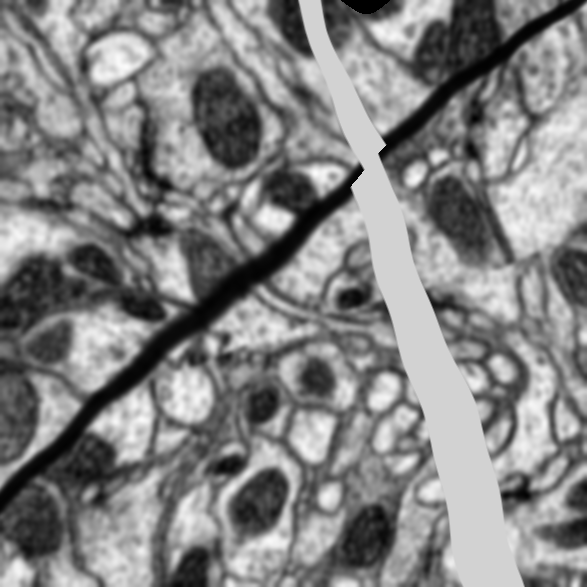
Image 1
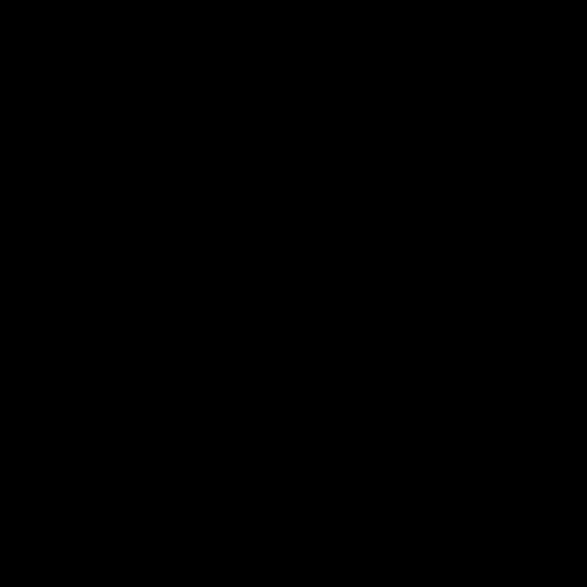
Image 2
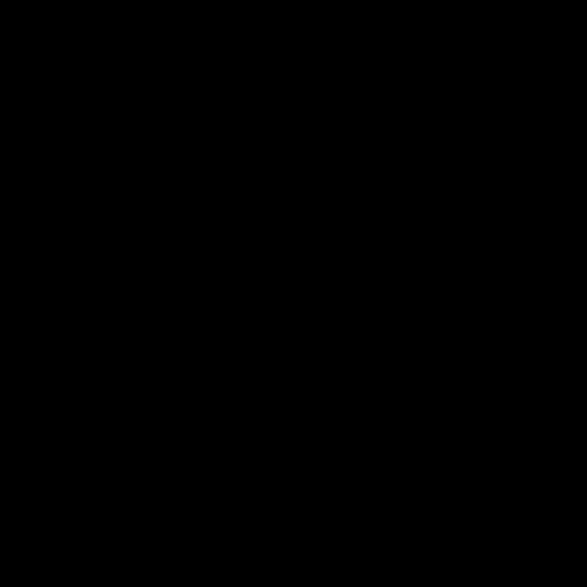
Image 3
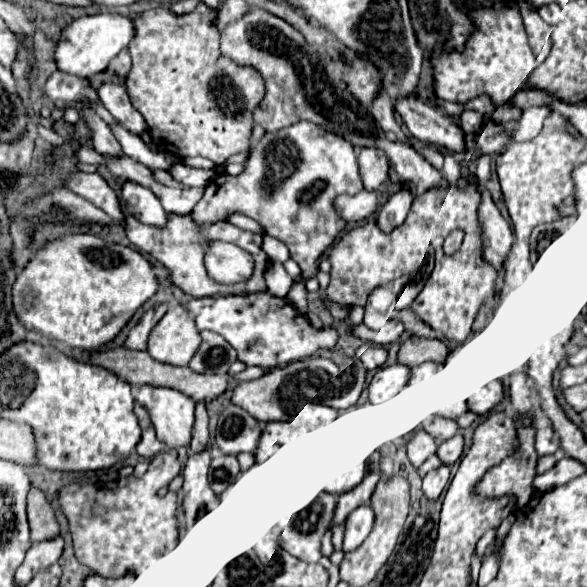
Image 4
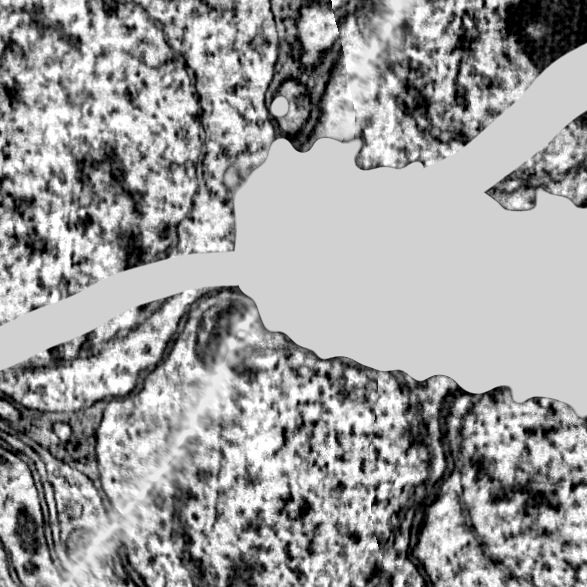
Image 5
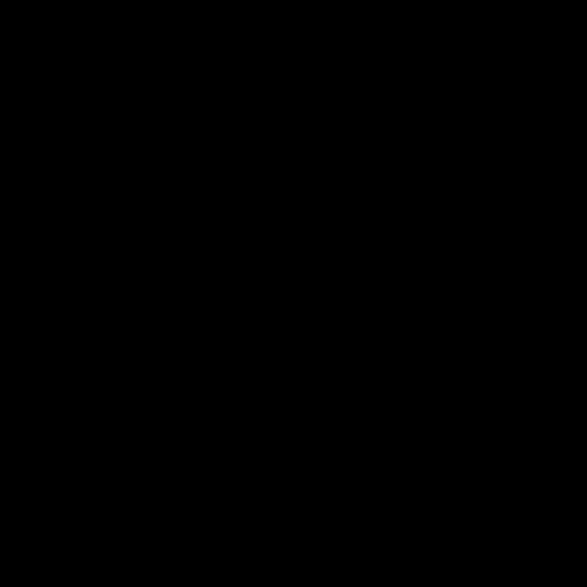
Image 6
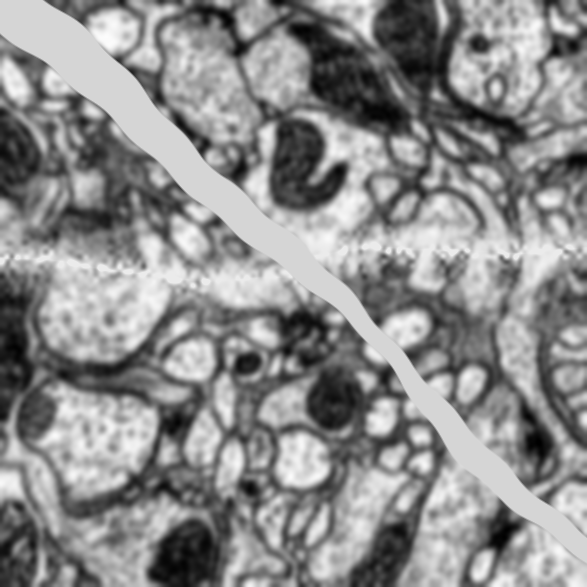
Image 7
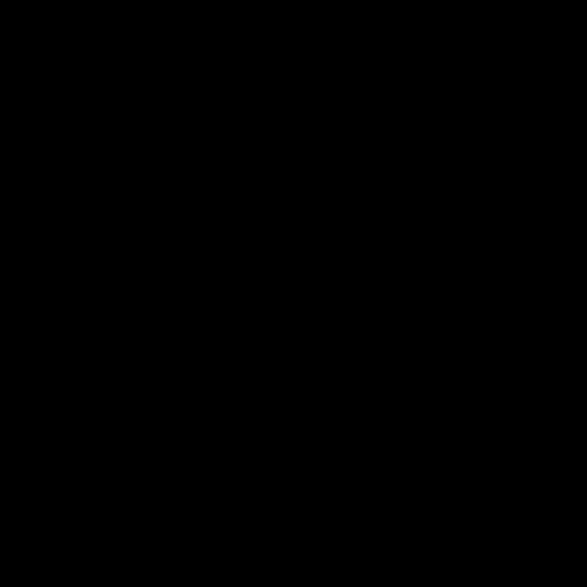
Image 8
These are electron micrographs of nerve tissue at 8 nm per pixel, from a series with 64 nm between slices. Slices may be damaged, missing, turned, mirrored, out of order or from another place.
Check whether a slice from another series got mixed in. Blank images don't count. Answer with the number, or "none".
5

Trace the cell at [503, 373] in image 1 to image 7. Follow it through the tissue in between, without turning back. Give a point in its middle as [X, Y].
[471, 380]

